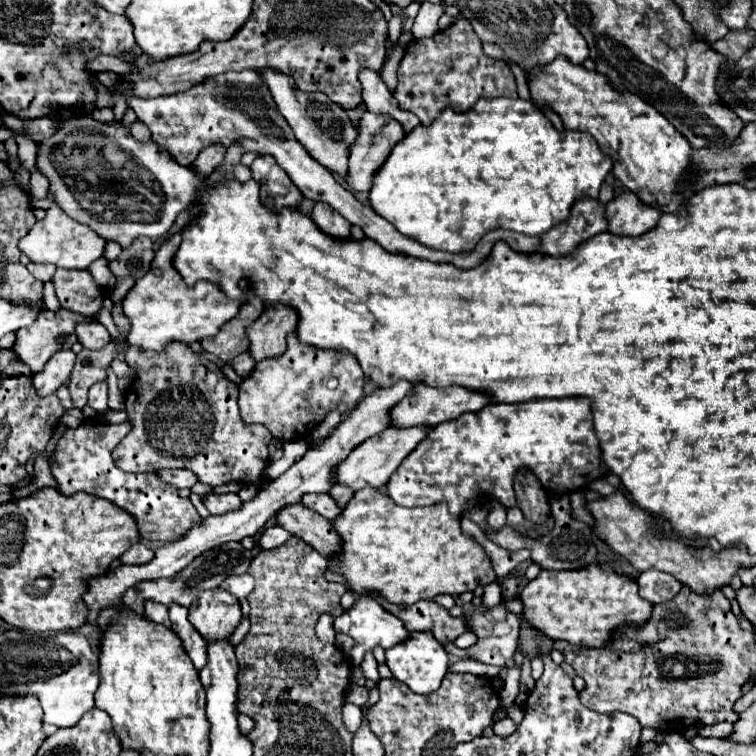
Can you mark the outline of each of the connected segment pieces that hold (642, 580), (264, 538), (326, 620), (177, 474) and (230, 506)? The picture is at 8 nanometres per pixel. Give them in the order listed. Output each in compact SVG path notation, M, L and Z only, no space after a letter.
M649 569L641 573L637 583L639 583L641 597L649 599L653 605L673 599L681 589L681 583L673 575L665 571L657 571L657 569Z
M273 525L273 527L265 529L265 533L259 537L259 547L261 549L275 549L275 547L283 545L291 537L293 537L293 533L285 531L281 525Z
M323 614L320 616L319 621L315 626L316 635L320 641L334 644L336 638L336 633L332 627L334 619L335 618L329 614Z
M161 469L159 475L161 475L161 479L165 483L171 483L171 485L175 483L177 489L181 489L181 487L189 487L191 489L197 483L197 477L191 471L181 471L181 469L169 471L169 469Z
M227 493L227 495L207 495L205 499L205 507L209 513L219 515L219 513L229 513L241 507L241 499L237 493Z

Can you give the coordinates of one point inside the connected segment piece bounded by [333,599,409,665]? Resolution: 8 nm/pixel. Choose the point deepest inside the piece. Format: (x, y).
(369, 624)

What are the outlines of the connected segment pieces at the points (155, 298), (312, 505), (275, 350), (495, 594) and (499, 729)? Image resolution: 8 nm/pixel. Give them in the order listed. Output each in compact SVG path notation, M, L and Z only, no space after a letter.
M181 233L167 239L157 251L153 263L153 267L161 269L161 273L147 273L123 299L123 311L131 319L131 331L127 335L129 345L137 345L145 351L161 351L171 341L193 343L205 337L213 337L219 327L233 319L233 315L237 315L239 307L245 303L243 299L229 299L219 287L215 287L215 283L209 281L201 281L189 287L173 267L173 255L177 253L179 243Z
M313 493L313 495L305 495L303 501L301 501L305 507L317 511L319 515L323 515L325 519L333 521L337 519L337 515L341 515L341 507L335 503L335 499L327 493Z
M273 303L269 311L247 329L247 337L251 341L251 357L255 361L279 357L285 353L285 337L297 327L297 311L293 307L281 307L281 303Z
M491 581L489 585L483 587L483 591L485 591L483 605L493 607L493 605L499 605L501 603L501 583L499 581Z
M505 717L505 719L501 719L501 721L497 721L497 723L493 725L495 735L501 735L501 737L511 735L515 729L517 729L517 725L515 725L515 723L513 723L509 717Z

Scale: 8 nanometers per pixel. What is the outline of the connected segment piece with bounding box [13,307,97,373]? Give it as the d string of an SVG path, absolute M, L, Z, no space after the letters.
M59 309L59 311L43 311L37 321L29 327L23 327L17 331L17 341L13 345L13 351L19 355L19 361L23 361L25 365L31 367L33 373L41 371L45 367L45 363L51 359L53 353L61 351L61 349L71 349L73 343L77 343L77 335L75 335L75 327L83 321L97 321L97 317L85 317L81 313L69 311L69 309Z

